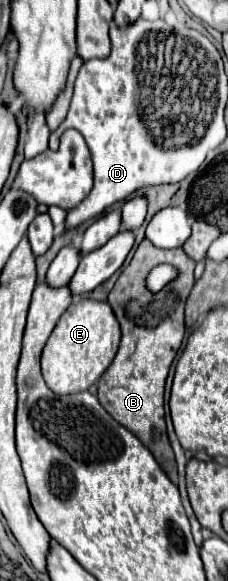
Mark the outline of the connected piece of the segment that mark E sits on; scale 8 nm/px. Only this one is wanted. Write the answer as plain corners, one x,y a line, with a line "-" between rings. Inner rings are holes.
82,298
80,302
72,302
70,308
62,314
54,332
50,334
50,338
44,346
42,358
40,358
42,376
48,384
48,388
54,390
56,394
76,394
76,392
88,390
94,382
98,382
98,378
106,372
106,368
114,360
118,344
120,344
120,324
118,324
110,304
98,302
98,300
92,300
92,298

